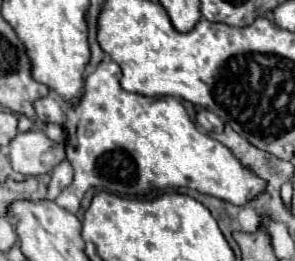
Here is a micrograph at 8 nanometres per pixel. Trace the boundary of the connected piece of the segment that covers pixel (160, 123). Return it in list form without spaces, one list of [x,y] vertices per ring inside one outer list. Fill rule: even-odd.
[[[105,56],[103,62],[85,76],[81,102],[67,110],[65,150],[75,178],[55,200],[61,208],[75,214],[89,188],[141,198],[155,188],[187,186],[235,206],[243,206],[267,190],[267,182],[243,166],[227,146],[199,132],[177,98],[147,98],[125,92],[119,80],[119,64]]]

